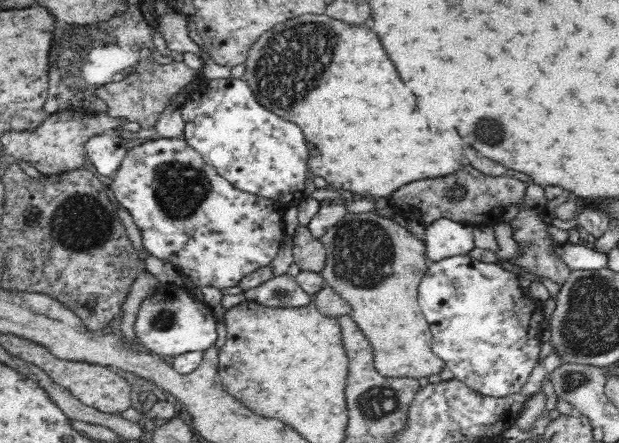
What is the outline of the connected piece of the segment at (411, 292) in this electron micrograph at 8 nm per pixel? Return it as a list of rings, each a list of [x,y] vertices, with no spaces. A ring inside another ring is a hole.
[[[374,212],[347,213],[320,237],[326,251],[326,262],[320,275],[351,307],[353,319],[374,349],[374,366],[385,377],[429,377],[439,374],[446,363],[432,351],[432,332],[418,301],[418,288],[425,276],[426,246],[392,218]]]

